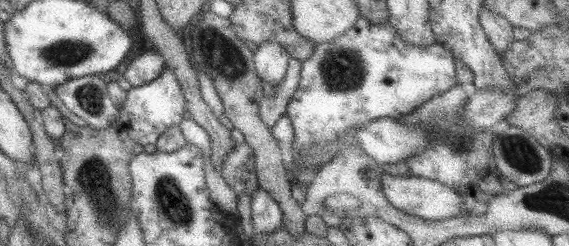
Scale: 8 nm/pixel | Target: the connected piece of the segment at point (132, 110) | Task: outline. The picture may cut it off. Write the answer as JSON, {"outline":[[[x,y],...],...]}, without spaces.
{"outline":[[[163,65],[163,71],[158,73],[154,80],[131,87],[126,91],[126,98],[119,104],[118,126],[122,126],[128,132],[128,136],[139,145],[153,145],[159,135],[168,127],[179,125],[179,121],[186,117],[185,99],[179,81],[169,71],[167,65]]]}

